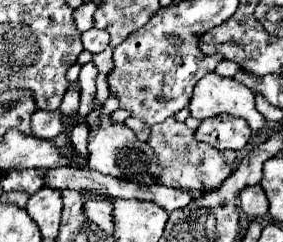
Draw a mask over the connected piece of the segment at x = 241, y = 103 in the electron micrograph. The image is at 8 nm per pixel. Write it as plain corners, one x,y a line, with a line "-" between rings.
208,73
194,87
190,115
196,119
206,119
220,113
246,119
252,131
258,131
266,125
266,119
254,107
254,93
250,89
242,87
234,79

